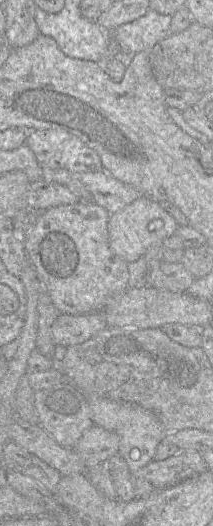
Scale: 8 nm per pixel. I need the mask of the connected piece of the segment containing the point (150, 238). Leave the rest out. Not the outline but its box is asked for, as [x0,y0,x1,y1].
[108,196,178,263]

